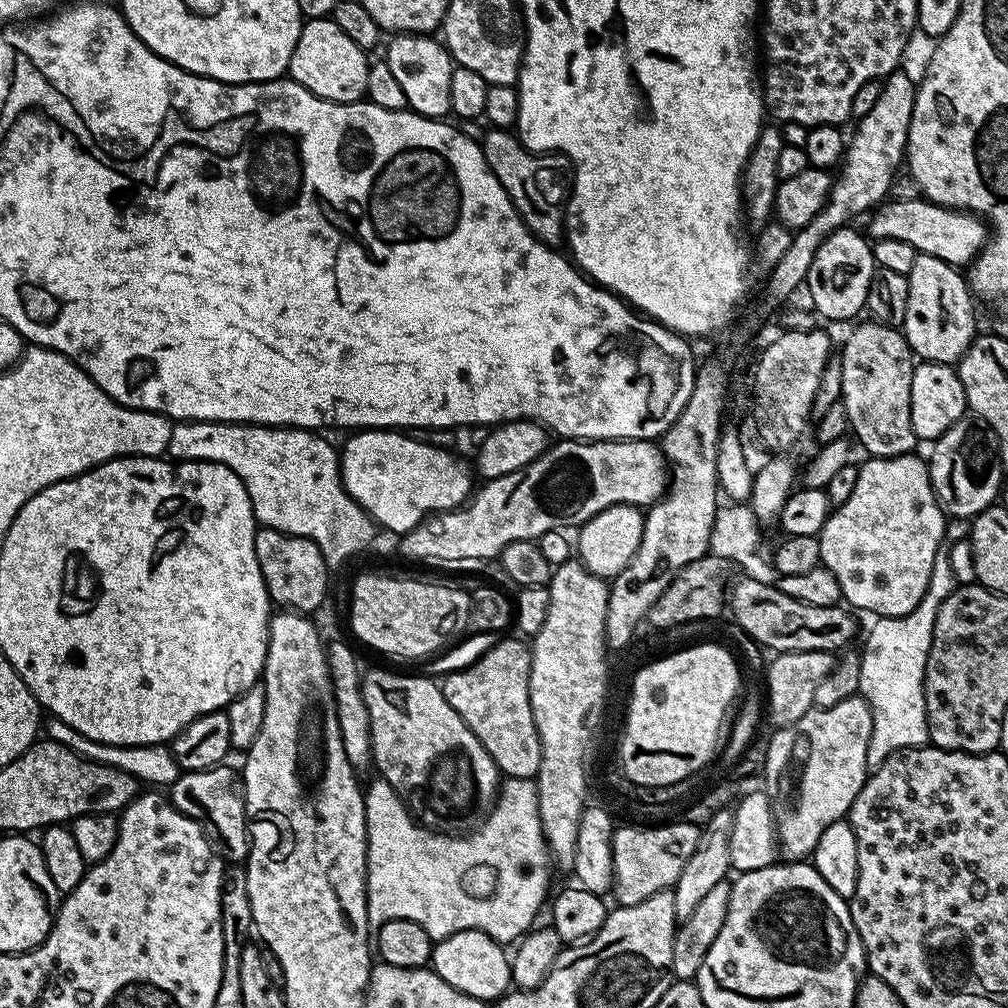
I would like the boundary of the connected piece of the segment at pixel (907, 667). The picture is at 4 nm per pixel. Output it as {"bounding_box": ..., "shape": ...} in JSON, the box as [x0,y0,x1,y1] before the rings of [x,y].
{"bounding_box":[860,556,952,769],"shape":[[[937,556],[932,577],[922,602],[905,616],[881,616],[868,632],[860,652],[860,691],[872,711],[872,741],[868,747],[869,769],[903,748],[919,748],[929,743],[928,725],[921,722],[924,705],[924,671],[932,641],[936,615],[943,600],[952,593],[952,560]]]}

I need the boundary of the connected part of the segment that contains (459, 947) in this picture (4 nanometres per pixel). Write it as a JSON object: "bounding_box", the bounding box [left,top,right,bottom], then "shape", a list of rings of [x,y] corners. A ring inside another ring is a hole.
{"bounding_box":[430,928,512,1002],"shape":[[[473,928],[450,934],[445,940],[435,941],[430,968],[438,974],[438,978],[442,978],[442,982],[450,982],[454,990],[485,1002],[499,1000],[512,984],[512,965],[505,945],[490,938],[490,934]]]}

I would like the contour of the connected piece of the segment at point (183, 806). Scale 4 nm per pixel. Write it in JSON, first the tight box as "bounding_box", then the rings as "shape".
{"bounding_box":[170,766,248,862],"shape":[[[228,766],[206,768],[203,772],[184,772],[171,785],[170,799],[179,812],[199,820],[217,853],[228,862],[244,862],[248,858],[248,818],[244,815],[244,786]]]}

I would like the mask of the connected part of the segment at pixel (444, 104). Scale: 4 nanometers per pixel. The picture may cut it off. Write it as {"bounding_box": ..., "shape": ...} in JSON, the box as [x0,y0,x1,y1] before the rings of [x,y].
{"bounding_box":[386,32,454,118],"shape":[[[405,32],[391,37],[386,59],[394,78],[406,93],[408,108],[419,116],[444,118],[452,112],[450,106],[450,74],[454,61],[448,49],[435,35]]]}

